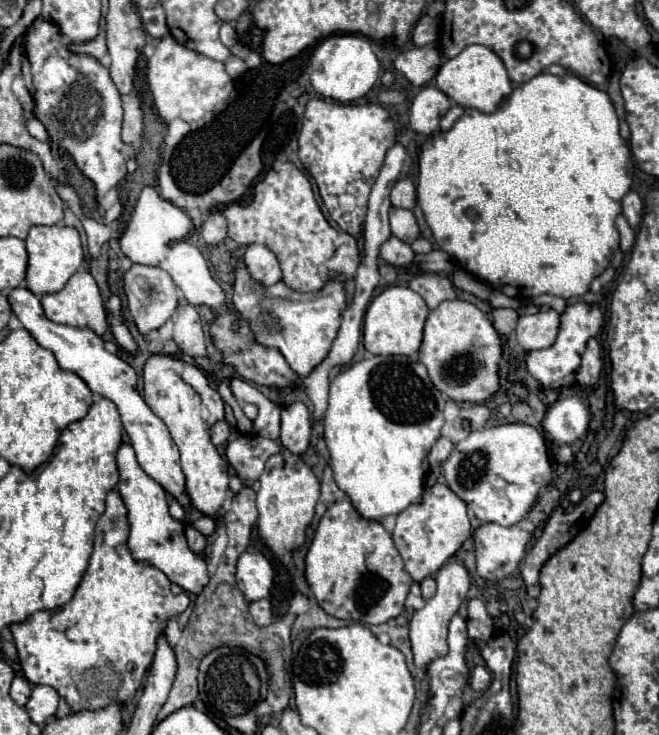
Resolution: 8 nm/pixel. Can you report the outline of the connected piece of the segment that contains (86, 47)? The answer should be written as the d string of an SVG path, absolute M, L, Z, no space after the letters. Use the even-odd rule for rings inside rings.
M100 27L100 33L96 39L92 39L90 43L82 43L80 45L80 53L90 53L96 59L102 59L106 55L106 39L104 39L104 27Z

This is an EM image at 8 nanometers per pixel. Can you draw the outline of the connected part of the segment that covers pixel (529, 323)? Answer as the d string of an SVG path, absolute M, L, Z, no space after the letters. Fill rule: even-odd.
M554 309L538 311L534 315L522 315L516 327L516 339L524 351L536 351L550 347L556 339L560 315Z

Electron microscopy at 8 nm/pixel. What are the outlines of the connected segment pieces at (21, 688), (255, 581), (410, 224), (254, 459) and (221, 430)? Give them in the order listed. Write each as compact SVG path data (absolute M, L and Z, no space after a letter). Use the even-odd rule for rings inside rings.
M16 677L16 679L12 681L10 697L16 701L16 705L24 707L24 705L26 705L26 701L28 701L28 697L30 697L30 691L32 691L30 683L28 683L26 679L22 679L22 677Z
M246 551L240 555L238 565L236 565L236 581L246 601L252 603L270 595L274 569L264 555Z
M390 207L390 229L392 229L392 235L406 241L406 243L412 243L420 231L418 231L418 223L416 223L416 217L410 209L400 209L400 207Z
M252 433L238 435L226 447L228 463L234 467L236 475L242 479L246 487L252 487L264 471L264 463L270 455L280 451L278 443L272 439L264 439Z
M220 421L216 425L210 427L210 437L212 437L212 443L218 447L218 445L224 445L226 439L228 439L228 433L230 433L230 427L226 421Z

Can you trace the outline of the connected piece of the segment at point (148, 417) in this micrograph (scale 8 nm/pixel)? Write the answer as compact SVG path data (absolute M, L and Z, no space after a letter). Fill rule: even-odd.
M16 287L10 291L8 299L10 299L14 315L22 321L24 329L44 349L50 349L56 355L58 365L62 369L80 375L86 381L86 385L90 387L90 391L100 393L102 397L116 403L120 417L122 417L122 423L124 423L124 429L126 429L126 433L134 445L140 467L146 471L146 475L150 475L156 483L160 483L184 509L190 509L190 497L186 495L186 477L182 475L182 469L178 463L178 447L170 439L166 425L150 411L150 407L144 403L144 399L136 391L136 371L126 361L122 361L120 357L108 353L104 349L104 339L100 339L90 329L76 329L76 327L68 327L68 325L58 325L58 323L52 323L50 319L46 319L42 305L40 305L40 299L30 289Z

